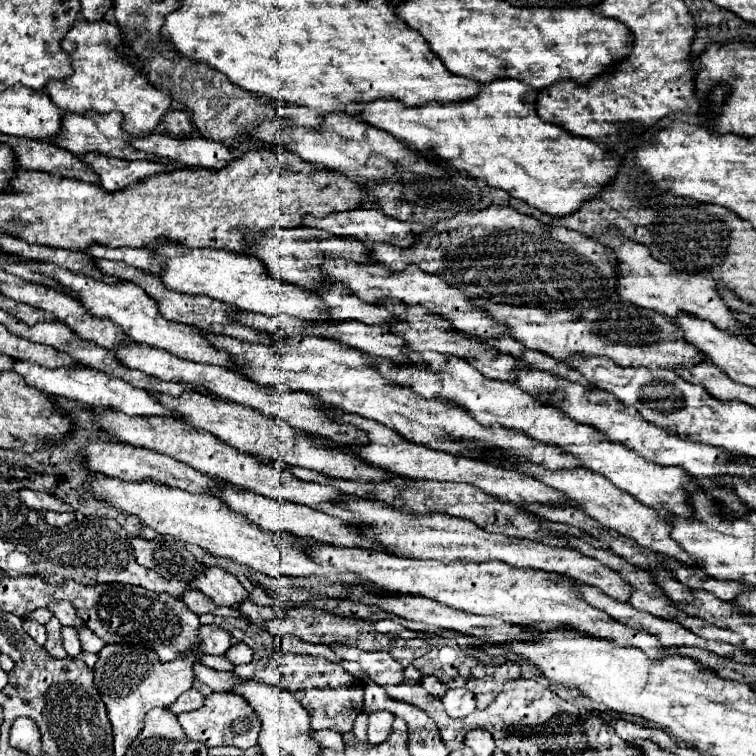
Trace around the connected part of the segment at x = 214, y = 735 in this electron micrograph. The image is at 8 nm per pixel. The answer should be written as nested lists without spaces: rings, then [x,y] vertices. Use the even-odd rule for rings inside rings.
[[[212,692],[206,696],[204,706],[200,710],[180,714],[178,720],[180,720],[180,726],[184,728],[184,732],[190,740],[200,740],[208,748],[212,748],[212,746],[238,746],[238,748],[246,750],[246,748],[256,746],[256,742],[258,742],[260,718],[250,708],[250,704],[236,694]]]

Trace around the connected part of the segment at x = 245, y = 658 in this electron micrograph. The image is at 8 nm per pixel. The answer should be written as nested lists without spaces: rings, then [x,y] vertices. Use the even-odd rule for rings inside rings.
[[[238,642],[238,644],[230,646],[230,650],[226,652],[226,658],[232,664],[248,664],[252,660],[252,650],[244,642]]]

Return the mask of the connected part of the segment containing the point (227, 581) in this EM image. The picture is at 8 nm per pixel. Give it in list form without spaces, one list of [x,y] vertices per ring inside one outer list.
[[[204,566],[196,580],[192,580],[194,588],[210,596],[218,606],[238,606],[242,600],[248,598],[248,592],[238,582],[238,578],[218,566]]]

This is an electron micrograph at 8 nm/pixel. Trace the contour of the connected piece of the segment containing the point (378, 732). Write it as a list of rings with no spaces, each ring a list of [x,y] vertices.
[[[386,710],[372,712],[370,714],[370,724],[368,724],[368,742],[372,746],[382,744],[392,732],[392,722],[394,722],[394,714],[390,714]]]

